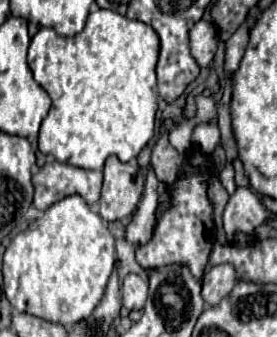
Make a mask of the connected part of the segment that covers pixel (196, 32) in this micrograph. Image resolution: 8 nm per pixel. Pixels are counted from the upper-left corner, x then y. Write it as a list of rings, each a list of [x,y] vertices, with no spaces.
[[[199,20],[191,28],[189,38],[191,38],[191,54],[197,60],[197,64],[201,68],[209,66],[211,60],[213,60],[213,54],[217,50],[217,42],[219,42],[213,24],[207,22],[207,20]]]

